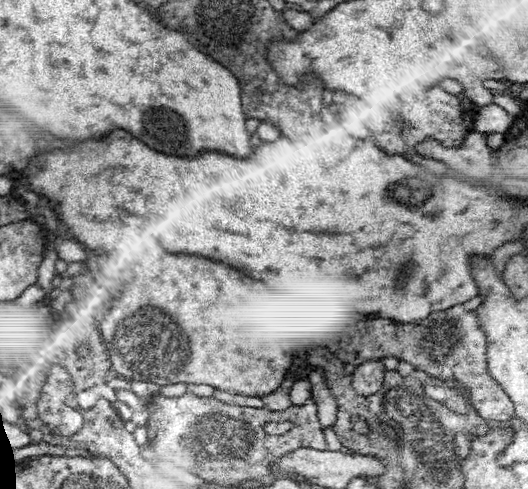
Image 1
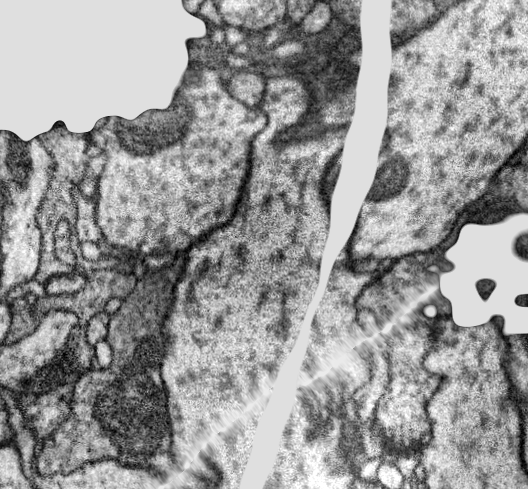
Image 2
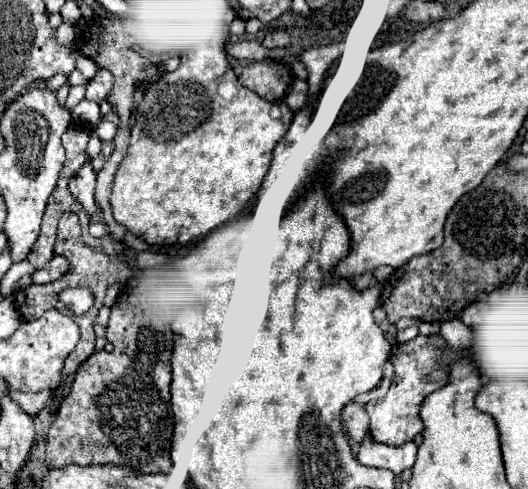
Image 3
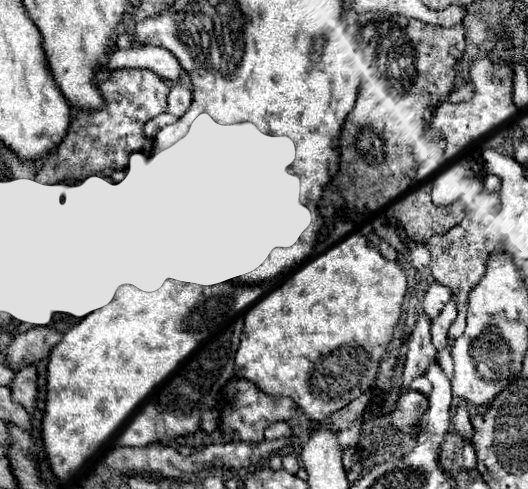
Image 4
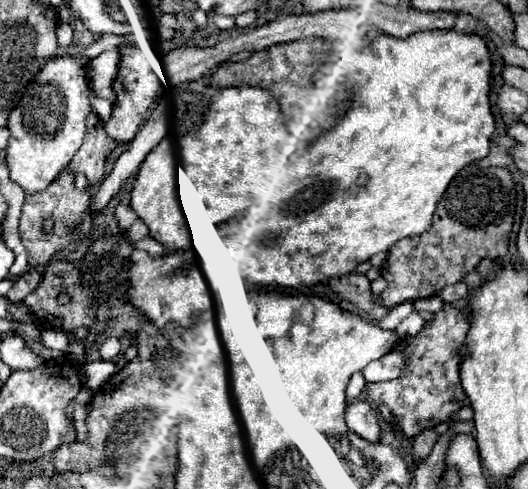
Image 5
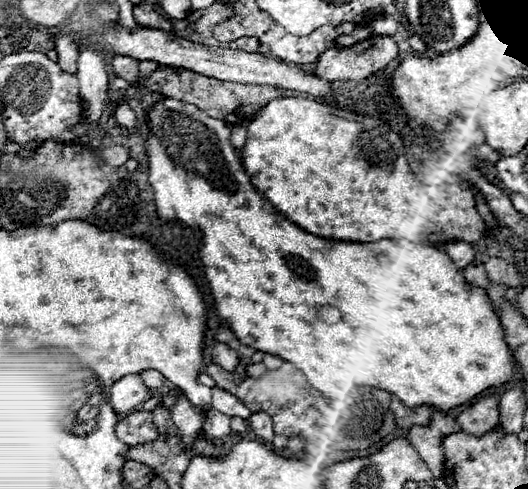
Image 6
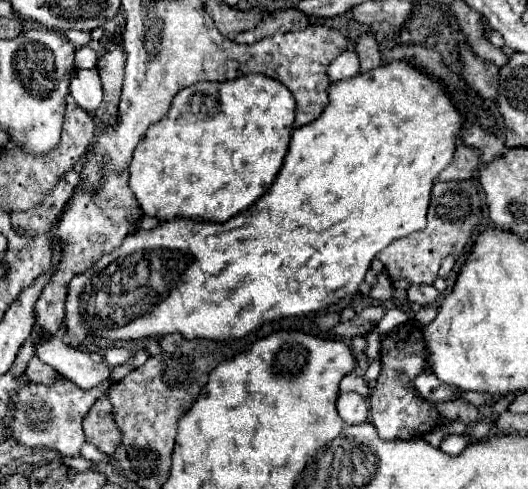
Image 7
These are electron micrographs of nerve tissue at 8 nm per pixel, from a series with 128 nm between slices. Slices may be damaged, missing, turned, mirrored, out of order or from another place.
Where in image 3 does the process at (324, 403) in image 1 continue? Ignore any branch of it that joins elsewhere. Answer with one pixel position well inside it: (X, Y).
(59, 267)

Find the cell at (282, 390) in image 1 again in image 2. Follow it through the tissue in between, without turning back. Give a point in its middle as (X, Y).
(87, 229)

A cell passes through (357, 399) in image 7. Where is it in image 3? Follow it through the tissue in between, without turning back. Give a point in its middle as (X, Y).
(396, 459)

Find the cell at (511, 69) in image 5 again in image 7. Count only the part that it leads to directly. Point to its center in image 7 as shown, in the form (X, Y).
(471, 23)

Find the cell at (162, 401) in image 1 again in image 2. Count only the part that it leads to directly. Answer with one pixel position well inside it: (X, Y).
(64, 136)

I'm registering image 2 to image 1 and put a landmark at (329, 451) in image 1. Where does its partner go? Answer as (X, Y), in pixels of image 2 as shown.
(37, 291)

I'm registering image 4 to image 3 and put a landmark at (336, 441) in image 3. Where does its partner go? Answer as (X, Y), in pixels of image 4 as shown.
(205, 66)

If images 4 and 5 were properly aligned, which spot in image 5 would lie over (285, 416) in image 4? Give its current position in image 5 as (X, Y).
(231, 74)

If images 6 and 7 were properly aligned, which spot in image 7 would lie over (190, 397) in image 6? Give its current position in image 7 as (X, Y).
(381, 360)

